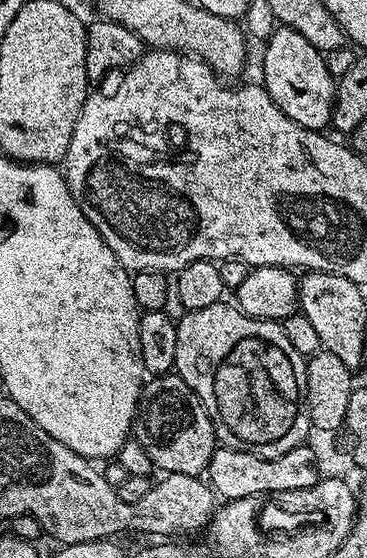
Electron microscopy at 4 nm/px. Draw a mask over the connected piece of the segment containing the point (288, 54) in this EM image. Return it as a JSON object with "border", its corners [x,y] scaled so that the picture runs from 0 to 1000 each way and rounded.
{"border":[[[763,45],[730,65],[719,88],[719,161],[801,220],[837,231],[883,235],[902,226],[905,195],[916,190],[918,140],[899,134],[883,97],[856,86],[845,70],[790,48]]]}

